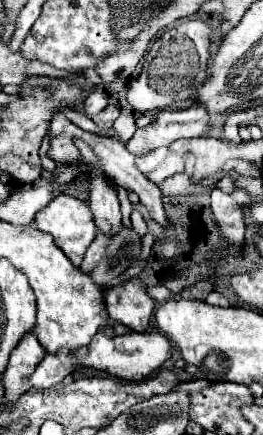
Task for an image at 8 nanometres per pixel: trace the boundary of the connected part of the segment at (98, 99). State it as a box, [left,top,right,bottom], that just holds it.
[85,88,107,118]

